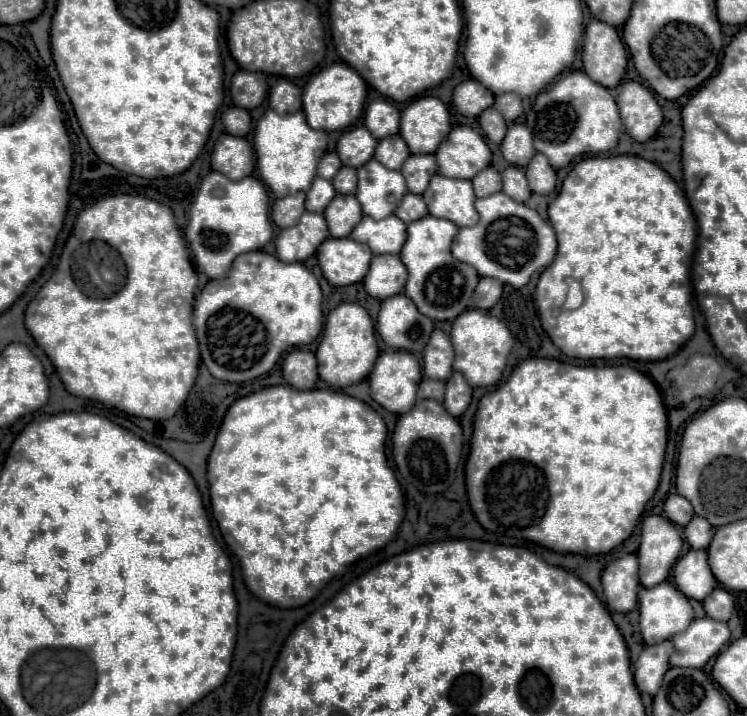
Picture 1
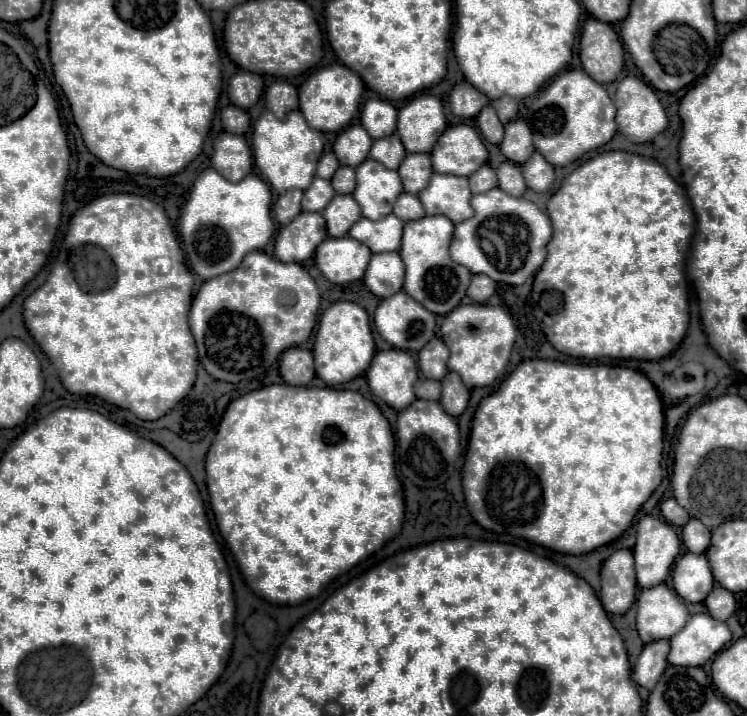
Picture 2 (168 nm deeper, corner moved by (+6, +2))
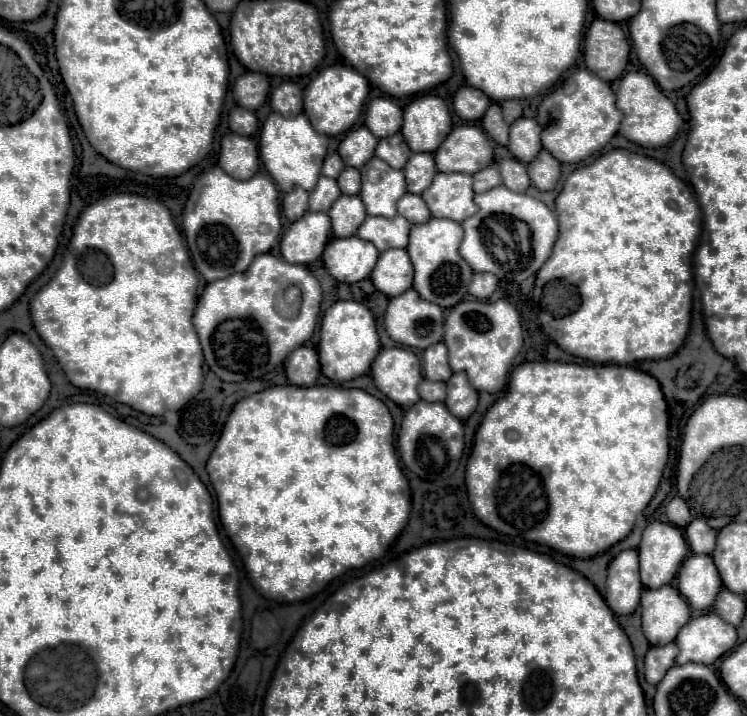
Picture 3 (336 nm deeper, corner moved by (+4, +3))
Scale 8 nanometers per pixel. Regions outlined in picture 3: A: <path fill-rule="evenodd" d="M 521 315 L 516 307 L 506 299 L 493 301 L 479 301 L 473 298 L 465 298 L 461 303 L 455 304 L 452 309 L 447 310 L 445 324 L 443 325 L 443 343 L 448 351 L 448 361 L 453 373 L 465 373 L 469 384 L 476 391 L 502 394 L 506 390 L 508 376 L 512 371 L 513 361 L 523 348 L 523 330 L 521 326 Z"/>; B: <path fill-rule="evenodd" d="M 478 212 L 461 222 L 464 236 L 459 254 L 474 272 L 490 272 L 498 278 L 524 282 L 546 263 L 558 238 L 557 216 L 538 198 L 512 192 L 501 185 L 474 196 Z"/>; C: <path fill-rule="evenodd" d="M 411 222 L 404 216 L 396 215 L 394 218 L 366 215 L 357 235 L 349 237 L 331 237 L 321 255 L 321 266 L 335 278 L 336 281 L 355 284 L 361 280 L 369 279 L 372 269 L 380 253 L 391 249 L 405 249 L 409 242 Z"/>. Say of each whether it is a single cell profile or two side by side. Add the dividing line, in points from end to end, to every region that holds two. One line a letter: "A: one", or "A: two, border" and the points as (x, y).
A: one
B: one
C: two, border (357, 235), (361, 239), (368, 240), (380, 252)

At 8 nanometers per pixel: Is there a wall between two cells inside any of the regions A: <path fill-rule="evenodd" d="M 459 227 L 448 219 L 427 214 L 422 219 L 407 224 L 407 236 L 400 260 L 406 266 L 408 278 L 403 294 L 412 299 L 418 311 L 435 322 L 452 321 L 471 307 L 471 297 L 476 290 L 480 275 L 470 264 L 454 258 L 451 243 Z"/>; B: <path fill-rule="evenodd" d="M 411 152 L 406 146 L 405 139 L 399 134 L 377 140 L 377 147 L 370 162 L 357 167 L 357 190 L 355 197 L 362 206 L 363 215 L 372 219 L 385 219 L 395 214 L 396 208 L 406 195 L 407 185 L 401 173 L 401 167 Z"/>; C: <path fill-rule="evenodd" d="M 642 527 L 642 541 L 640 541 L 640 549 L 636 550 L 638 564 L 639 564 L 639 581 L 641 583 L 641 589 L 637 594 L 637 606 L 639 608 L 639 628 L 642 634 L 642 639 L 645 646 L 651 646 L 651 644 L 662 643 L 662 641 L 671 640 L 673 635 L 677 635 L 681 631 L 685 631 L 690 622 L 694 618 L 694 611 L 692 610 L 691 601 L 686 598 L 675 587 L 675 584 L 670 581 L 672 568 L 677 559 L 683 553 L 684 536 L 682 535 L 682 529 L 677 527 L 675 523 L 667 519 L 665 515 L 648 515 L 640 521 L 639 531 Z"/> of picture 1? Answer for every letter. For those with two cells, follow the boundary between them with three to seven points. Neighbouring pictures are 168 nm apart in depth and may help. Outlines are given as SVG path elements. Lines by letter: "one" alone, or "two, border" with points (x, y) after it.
A: one
B: two, border (373, 158), (387, 168), (400, 170)
C: two, border (668, 580), (649, 587), (641, 586)

